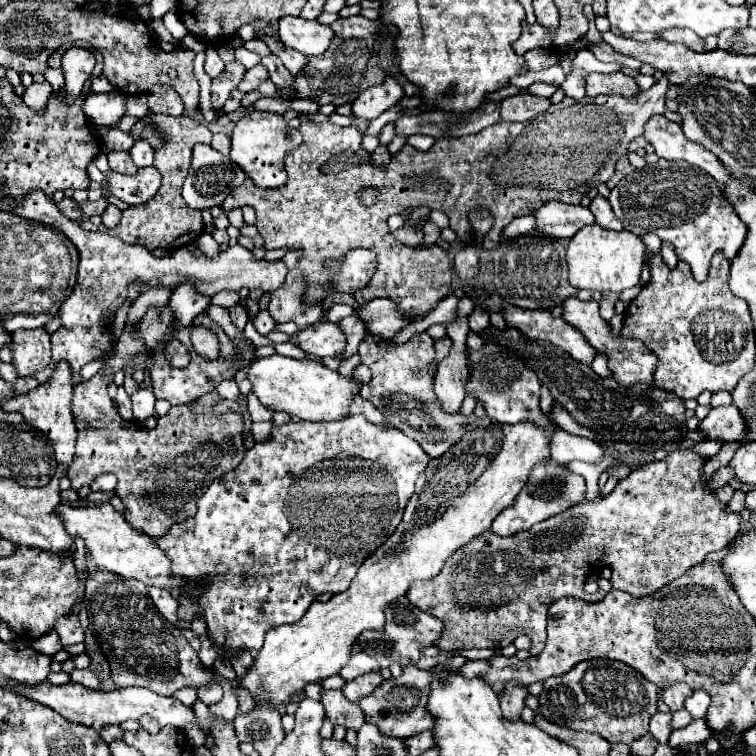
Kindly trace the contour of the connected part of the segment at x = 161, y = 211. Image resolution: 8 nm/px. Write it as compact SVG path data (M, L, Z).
M150 114L142 120L138 120L130 134L134 138L138 138L138 132L142 132L142 128L146 128L146 124L150 124L152 128L158 128L162 132L162 148L154 150L154 168L158 168L158 172L162 174L162 188L158 190L158 194L148 200L146 204L140 206L130 206L122 212L122 220L118 222L116 228L108 230L110 234L118 236L120 240L127 244L142 244L148 252L156 250L156 248L182 248L190 242L194 242L202 230L204 230L204 220L202 214L194 208L190 208L184 200L182 200L182 184L186 178L186 172L190 168L190 160L192 160L192 146L196 142L202 144L210 144L212 140L212 132L196 122L190 116L162 116L162 114Z

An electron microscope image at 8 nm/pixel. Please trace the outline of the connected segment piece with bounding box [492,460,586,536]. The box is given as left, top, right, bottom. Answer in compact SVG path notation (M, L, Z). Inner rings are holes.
M542 460L532 468L530 480L528 480L526 488L522 488L522 492L518 494L518 500L514 500L514 504L510 508L504 508L496 516L496 520L492 524L492 532L498 536L512 536L516 532L528 530L536 522L542 522L550 516L570 510L572 506L584 502L584 498L586 498L586 482L582 476L570 472L562 464L554 464L552 460Z

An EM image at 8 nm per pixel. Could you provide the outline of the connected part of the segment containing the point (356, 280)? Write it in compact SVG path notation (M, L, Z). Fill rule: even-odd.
M350 250L338 260L326 260L324 268L328 270L328 284L332 292L354 294L366 288L372 280L378 258L370 250Z

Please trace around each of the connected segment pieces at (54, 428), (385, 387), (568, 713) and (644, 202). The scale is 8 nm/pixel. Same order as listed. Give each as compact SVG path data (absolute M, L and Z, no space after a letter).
M64 362L58 364L58 368L54 370L54 376L50 382L34 388L32 392L20 394L18 398L6 402L2 408L4 410L18 410L22 412L24 420L34 426L36 430L40 430L44 436L48 436L48 440L54 446L56 452L56 462L60 466L70 466L72 456L74 456L74 444L76 444L76 428L74 428L74 416L70 410L70 398L72 398L72 376L70 376L70 366L66 366Z
M426 332L414 334L404 344L386 344L390 344L390 340L384 340L380 336L366 336L366 340L362 340L358 354L362 364L372 370L372 380L362 386L360 396L372 402L392 426L416 440L432 460L440 458L450 446L454 446L464 436L464 432L470 430L470 424L476 420L476 416L462 416L460 412L450 416L440 410L438 396L434 394L434 340Z
M588 660L576 664L568 674L548 678L544 680L544 690L538 696L540 698L540 714L560 726L582 730L582 732L596 732L608 742L624 742L630 744L630 740L638 740L638 736L644 736L648 732L648 720L656 712L656 700L658 700L658 686L648 682L640 672L634 668L614 662L614 660Z
M660 158L656 164L652 164L652 168L646 166L642 170L634 170L630 176L618 182L618 188L610 192L608 200L612 204L616 218L622 222L624 230L636 236L644 236L648 232L658 234L662 242L668 242L676 248L676 254L680 260L690 264L692 274L698 278L698 282L706 280L708 270L710 270L710 260L716 252L722 250L722 254L728 260L732 260L742 248L744 238L746 238L746 224L738 218L738 214L734 212L734 206L722 196L714 178L706 176L702 168L694 168L692 164L686 164L686 162L668 162Z

